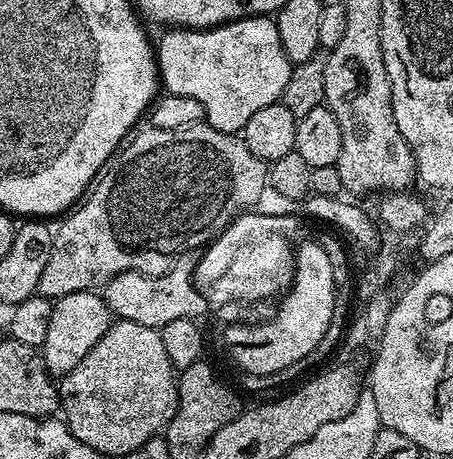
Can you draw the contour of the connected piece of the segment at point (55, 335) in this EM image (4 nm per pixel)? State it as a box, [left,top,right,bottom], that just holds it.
[42,290,114,377]

